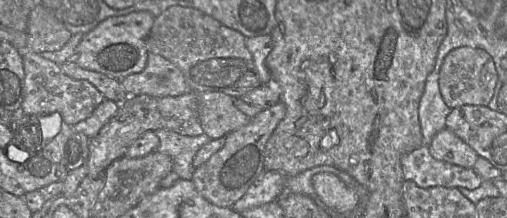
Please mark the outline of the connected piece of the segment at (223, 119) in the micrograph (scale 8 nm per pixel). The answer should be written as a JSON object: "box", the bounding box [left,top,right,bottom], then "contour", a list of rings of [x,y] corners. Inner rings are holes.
{"box":[196,91,252,139],"contour":[[[218,91],[196,92],[199,121],[205,134],[218,139],[247,125],[252,118],[234,105],[234,98]]]}

